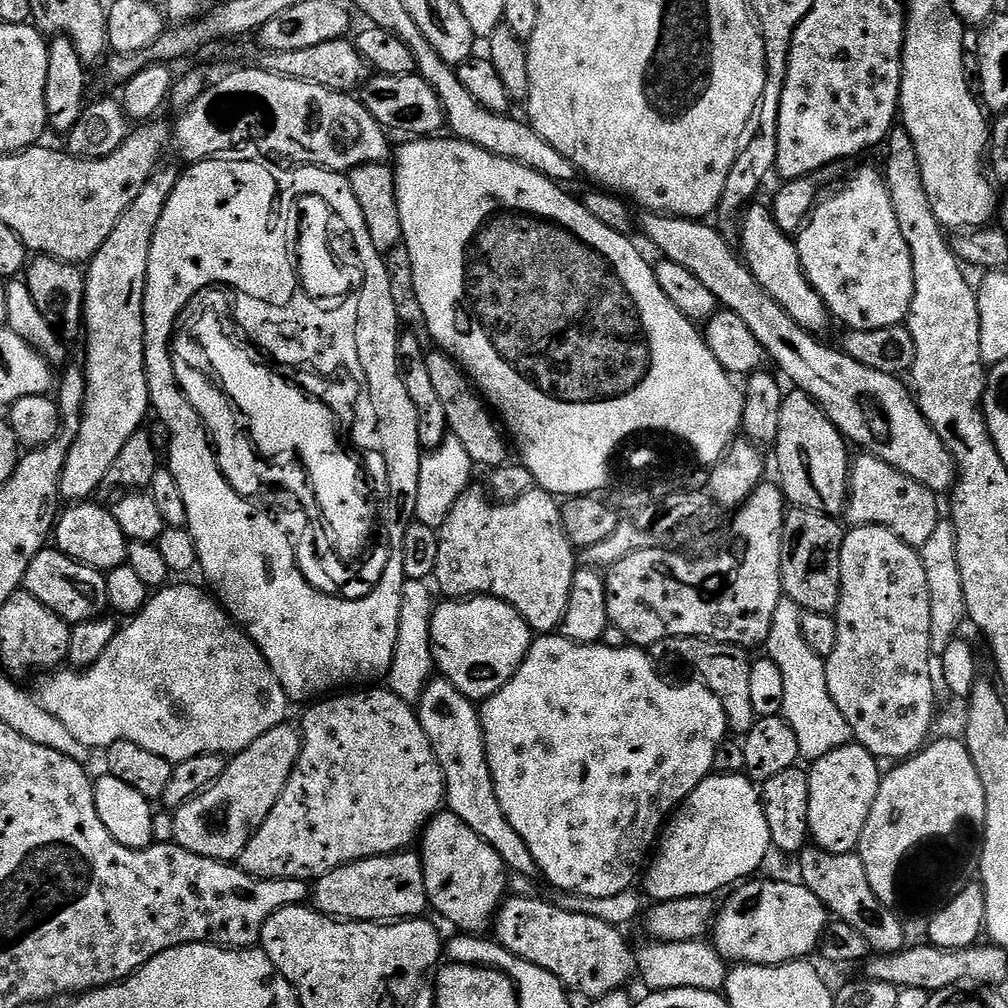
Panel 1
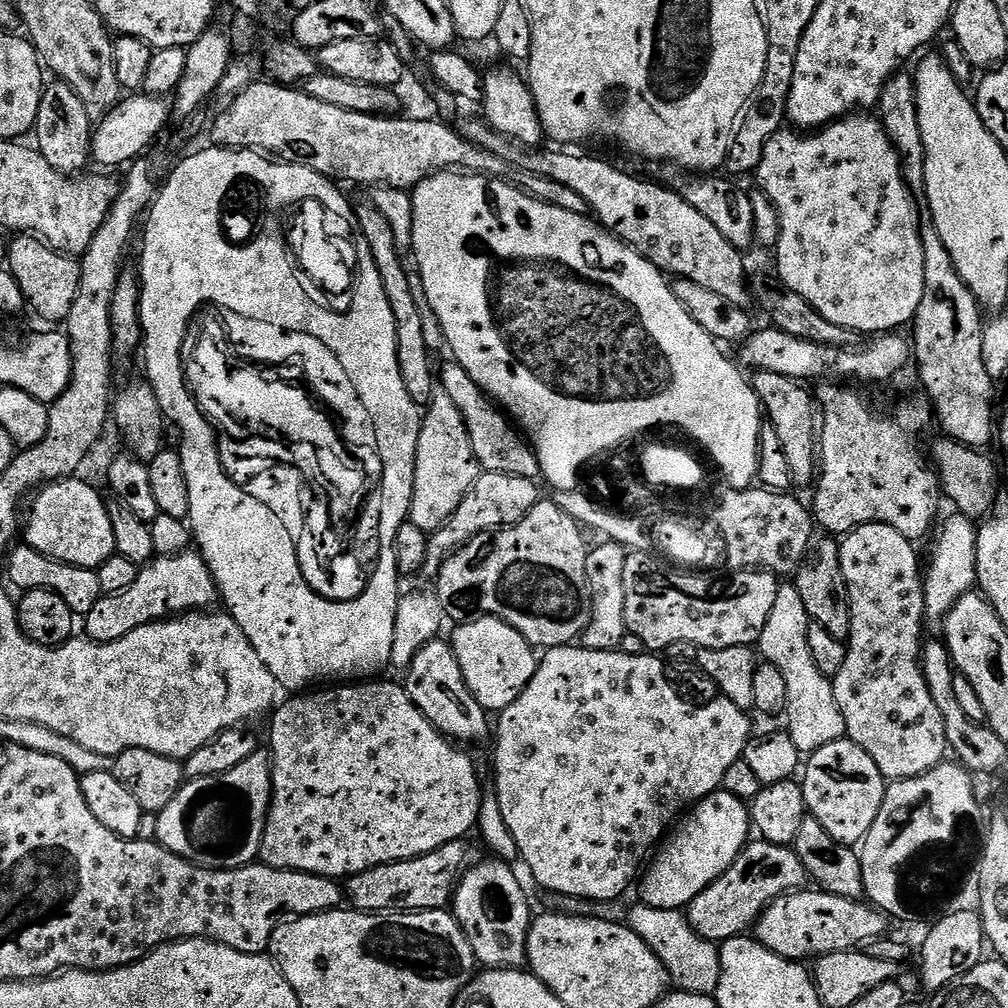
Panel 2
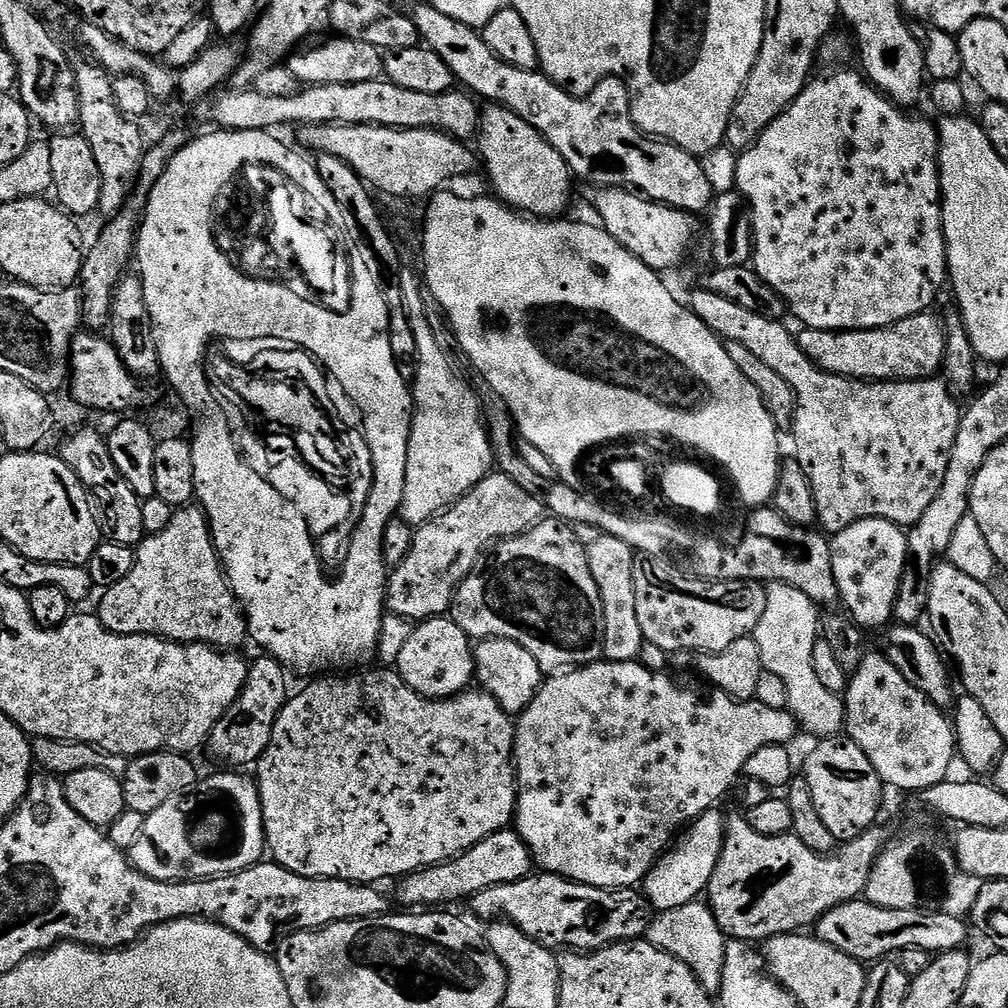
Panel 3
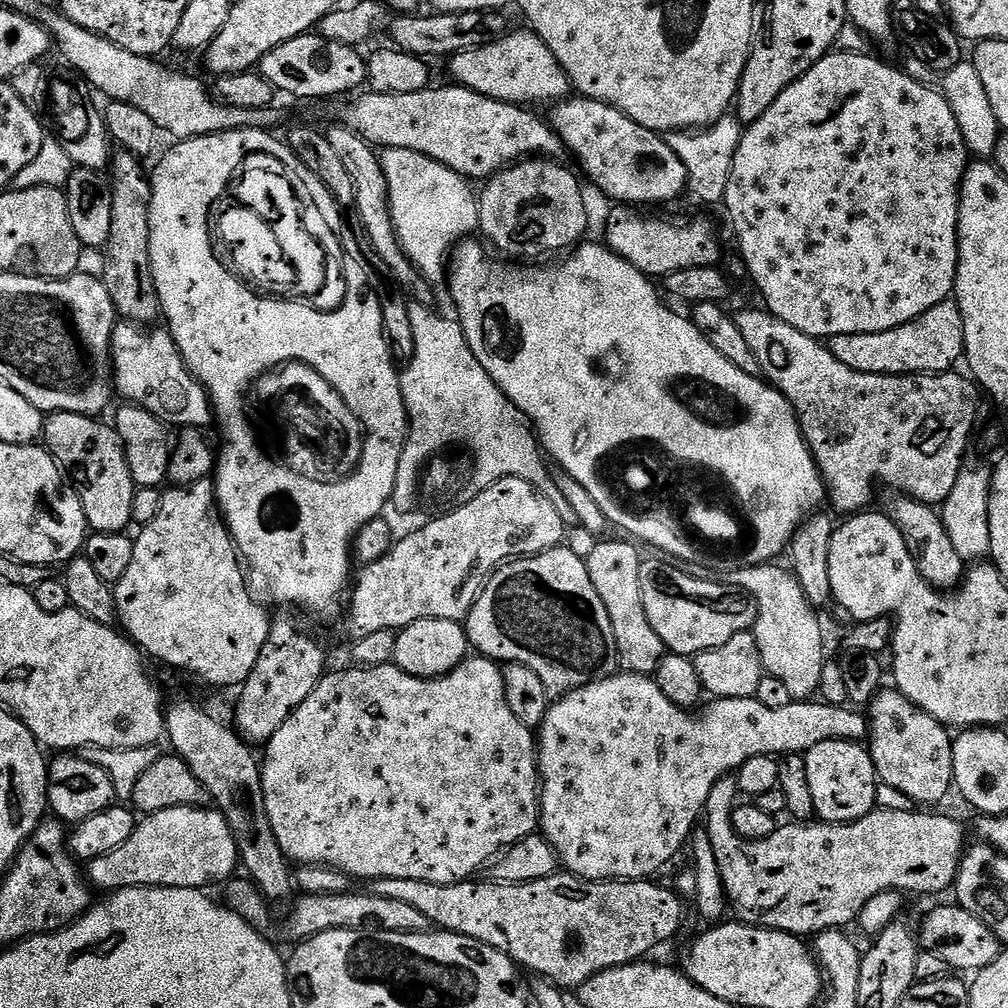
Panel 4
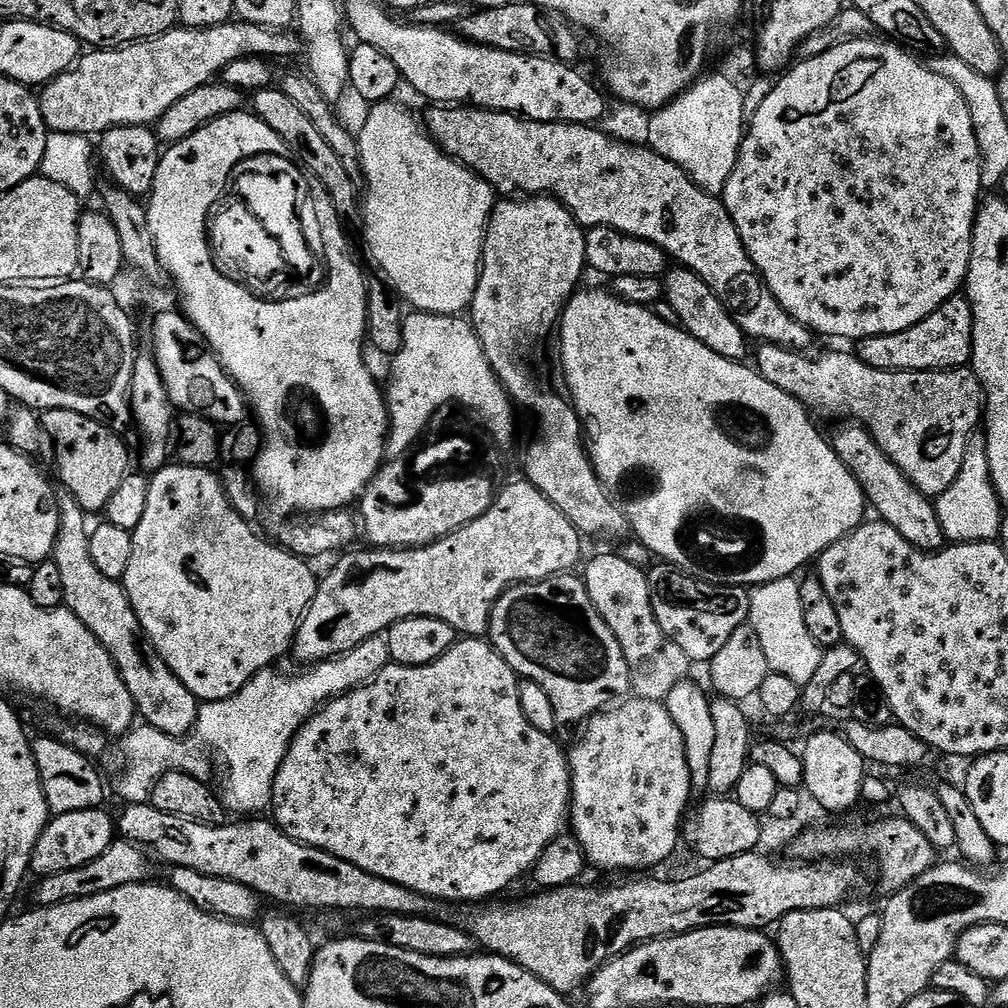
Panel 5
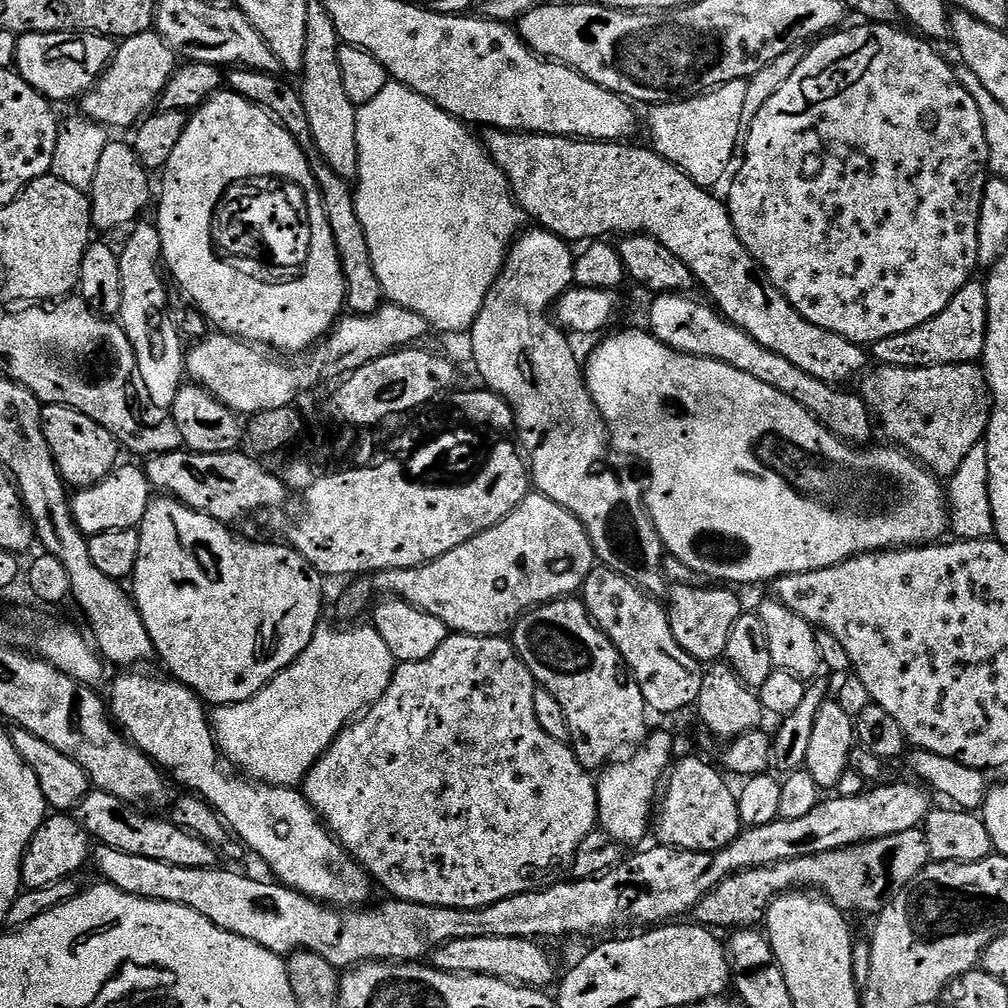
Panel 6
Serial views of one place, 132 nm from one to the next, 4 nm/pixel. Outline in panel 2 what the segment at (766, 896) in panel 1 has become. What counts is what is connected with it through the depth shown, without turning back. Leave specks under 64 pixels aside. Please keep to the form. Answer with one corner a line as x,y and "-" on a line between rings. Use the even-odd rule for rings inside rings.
797,890
779,896
764,909
754,925
754,936
762,946
784,959
808,962
826,954
851,952
887,933
884,931
890,925
889,917
871,903
819,890
808,891

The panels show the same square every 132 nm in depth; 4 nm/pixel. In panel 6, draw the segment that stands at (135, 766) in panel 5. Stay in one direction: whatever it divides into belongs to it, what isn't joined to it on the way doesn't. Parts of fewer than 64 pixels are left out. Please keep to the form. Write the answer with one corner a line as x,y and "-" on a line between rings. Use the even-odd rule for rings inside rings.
322,622
316,628
314,638
310,638
310,646
302,650
300,657
290,667
279,672
265,688
258,690
254,698
217,707
211,713
216,747
226,757
229,765
237,764
232,766
253,781
273,784
276,788
303,785
308,772
336,741
336,735
367,712
374,702
378,702
378,698
382,698
382,694
386,694
386,686
390,686
397,663
386,642
382,642
382,634
378,634
371,623
364,622
357,628
336,629
334,625

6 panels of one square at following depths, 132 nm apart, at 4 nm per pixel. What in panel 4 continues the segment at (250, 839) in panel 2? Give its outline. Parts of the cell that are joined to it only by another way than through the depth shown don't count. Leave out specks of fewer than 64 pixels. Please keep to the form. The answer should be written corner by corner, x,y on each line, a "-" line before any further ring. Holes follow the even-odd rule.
215,807
171,808
145,815
122,846
87,861
86,880
93,889
101,888
104,894
122,888
204,890
215,880
227,881
238,868
239,858
230,826

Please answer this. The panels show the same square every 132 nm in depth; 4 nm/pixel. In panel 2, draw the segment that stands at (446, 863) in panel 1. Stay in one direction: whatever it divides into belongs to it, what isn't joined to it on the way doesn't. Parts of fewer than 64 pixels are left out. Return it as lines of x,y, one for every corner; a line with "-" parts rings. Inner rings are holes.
487,858
479,864
473,863
460,878
456,891
452,893
450,911
455,916
458,926
466,934
470,946
474,950
477,961
484,968
524,968
528,963
528,931
534,919
534,911
528,905
528,896
516,877
511,863
499,858

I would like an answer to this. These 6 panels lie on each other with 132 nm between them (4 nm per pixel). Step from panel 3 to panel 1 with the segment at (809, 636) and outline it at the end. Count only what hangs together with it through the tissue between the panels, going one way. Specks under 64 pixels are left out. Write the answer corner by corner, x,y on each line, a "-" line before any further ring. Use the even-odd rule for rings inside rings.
782,598
778,602
778,610
774,610
774,622
770,622
770,634
766,641
767,655
782,670
782,679
786,689
786,702
782,713
785,722
794,730
794,738
798,738
800,760
815,762
818,758
826,758
830,750
838,750
842,746
853,743
850,722
842,718
842,710
830,698
830,686
826,682
824,669
825,657
814,654
810,646
806,646
806,638
802,638
802,622
800,607
793,600

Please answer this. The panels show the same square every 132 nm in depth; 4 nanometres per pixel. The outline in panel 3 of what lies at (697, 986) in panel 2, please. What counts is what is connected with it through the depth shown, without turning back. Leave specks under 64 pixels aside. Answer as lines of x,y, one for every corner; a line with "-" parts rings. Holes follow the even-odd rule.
695,900
675,907
673,910
657,913
649,921
644,936
652,945
666,950
668,954
674,954
676,958
690,966
709,995
719,995
727,939
717,926
717,920
713,917
707,903

